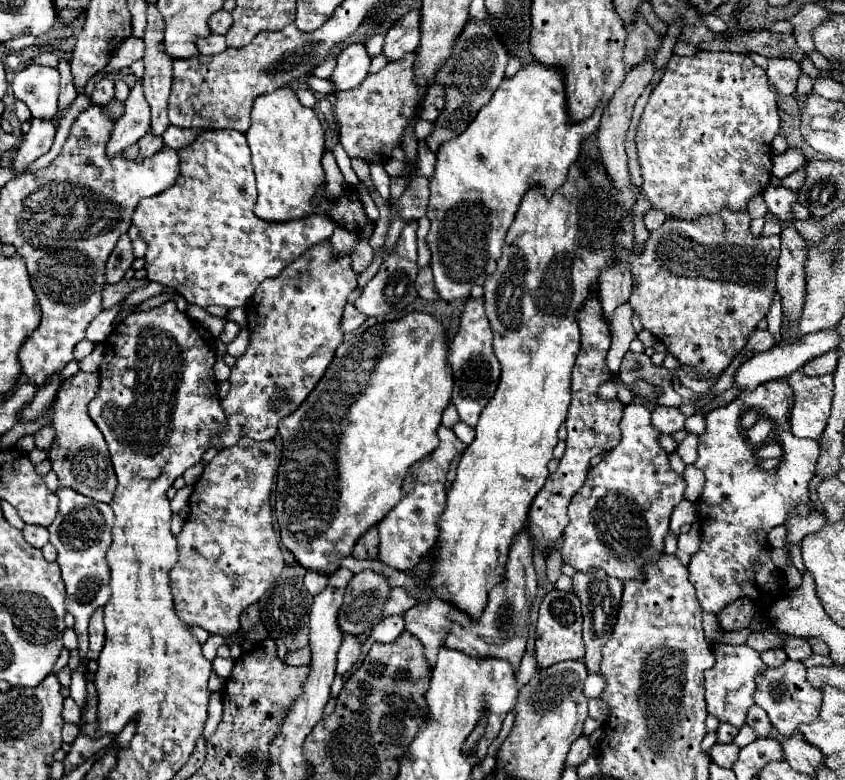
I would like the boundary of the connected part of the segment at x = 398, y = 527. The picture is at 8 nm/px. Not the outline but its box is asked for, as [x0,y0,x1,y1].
[378,426,466,572]

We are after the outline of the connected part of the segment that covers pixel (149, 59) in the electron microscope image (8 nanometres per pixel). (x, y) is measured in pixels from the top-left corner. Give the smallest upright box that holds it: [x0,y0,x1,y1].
[144,6,172,136]

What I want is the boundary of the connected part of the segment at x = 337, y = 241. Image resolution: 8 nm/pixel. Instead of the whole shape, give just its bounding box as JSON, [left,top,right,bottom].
[330,226,358,256]

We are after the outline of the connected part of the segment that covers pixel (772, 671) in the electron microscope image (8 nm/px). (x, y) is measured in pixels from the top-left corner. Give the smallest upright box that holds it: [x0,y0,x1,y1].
[754,660,822,736]

